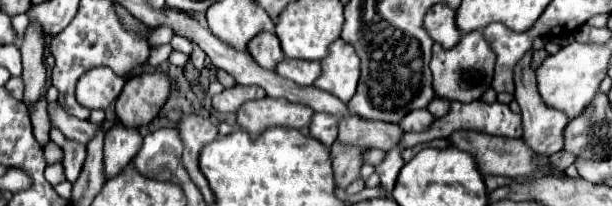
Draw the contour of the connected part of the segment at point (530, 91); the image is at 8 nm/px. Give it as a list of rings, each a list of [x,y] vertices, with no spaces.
[[[533,49],[525,55],[525,59],[521,59],[521,63],[517,63],[517,71],[513,71],[513,81],[515,81],[515,99],[521,107],[521,115],[523,115],[523,141],[537,153],[545,153],[545,155],[553,155],[557,151],[563,149],[563,129],[569,123],[567,115],[557,111],[557,109],[549,109],[541,103],[541,97],[537,93],[537,85],[535,85],[535,73],[531,69],[531,55]]]

